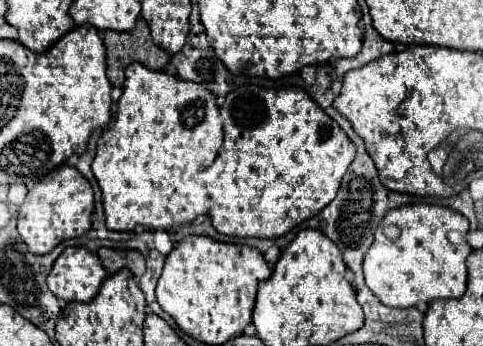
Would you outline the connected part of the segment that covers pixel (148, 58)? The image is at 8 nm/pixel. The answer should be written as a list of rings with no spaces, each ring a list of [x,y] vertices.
[[[137,19],[131,31],[103,31],[103,41],[107,47],[107,77],[113,87],[123,87],[123,69],[135,61],[151,69],[163,69],[171,59],[165,49],[153,43],[143,19]]]

